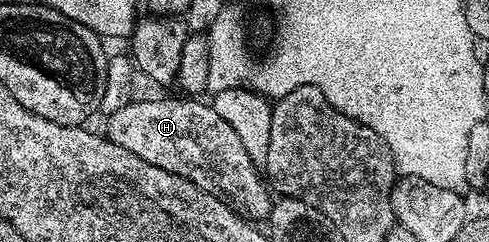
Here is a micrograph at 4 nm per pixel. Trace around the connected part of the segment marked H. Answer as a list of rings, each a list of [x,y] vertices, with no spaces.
[[[192,96],[178,98],[158,98],[156,100],[131,100],[124,107],[107,115],[105,135],[122,148],[135,152],[142,160],[148,160],[158,168],[172,172],[182,179],[188,179],[204,192],[222,199],[238,214],[252,222],[269,219],[273,206],[271,191],[265,184],[256,165],[250,160],[237,133],[230,123],[224,121],[207,101]]]

